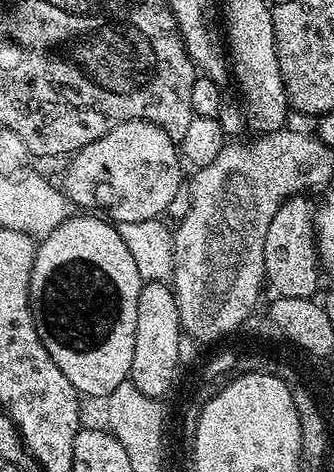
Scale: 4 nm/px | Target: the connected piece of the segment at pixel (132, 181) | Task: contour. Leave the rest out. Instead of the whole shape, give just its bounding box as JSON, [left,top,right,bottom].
[61,119,183,224]

